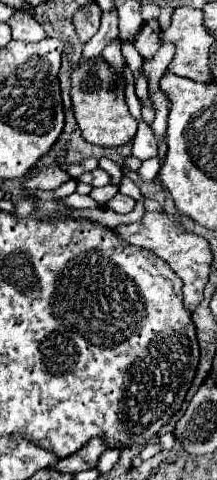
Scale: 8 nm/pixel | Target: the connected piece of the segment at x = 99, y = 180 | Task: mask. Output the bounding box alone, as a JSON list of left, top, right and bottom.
[79,168,111,186]

